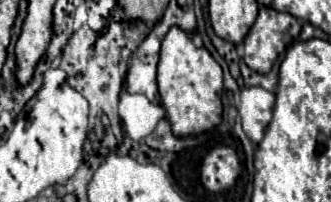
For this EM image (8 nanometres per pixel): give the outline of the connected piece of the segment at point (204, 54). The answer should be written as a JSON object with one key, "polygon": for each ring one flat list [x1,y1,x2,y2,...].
{"polygon":[[171,26,161,44,161,58,157,68,157,86,161,104,167,112,175,136,201,134,215,128,221,122,221,94,223,94,223,72,215,58,205,48,197,48,189,34,179,26]]}

